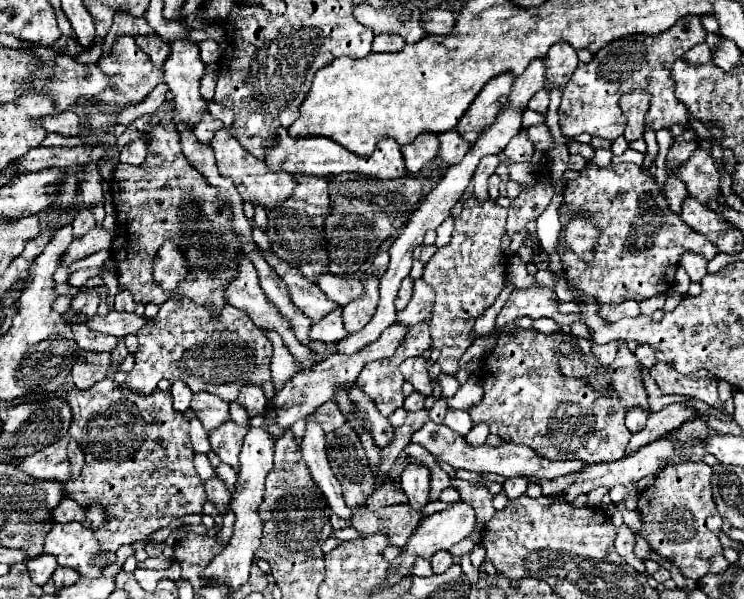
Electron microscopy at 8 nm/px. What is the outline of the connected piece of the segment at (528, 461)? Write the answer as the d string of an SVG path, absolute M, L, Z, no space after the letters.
M428 421L426 425L422 425L412 437L410 443L418 443L424 449L428 449L436 459L446 461L448 465L452 465L454 469L466 469L466 471L488 471L488 473L498 473L502 477L516 477L516 475L528 475L528 477L536 477L536 479L554 479L554 477L564 477L564 475L572 475L572 473L580 473L588 467L588 463L580 463L580 459L570 459L570 461L552 461L552 459L544 459L540 455L536 455L536 451L532 451L530 447L522 447L522 445L514 445L514 443L504 443L500 447L488 447L488 445L480 445L480 447L472 447L466 445L464 439L454 433L452 429L448 429L446 425L438 425L434 421Z

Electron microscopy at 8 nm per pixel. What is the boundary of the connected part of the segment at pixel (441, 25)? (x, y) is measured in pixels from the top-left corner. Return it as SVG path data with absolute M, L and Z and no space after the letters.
M430 9L422 13L422 23L428 33L432 35L450 35L452 27L456 25L454 13L444 9Z

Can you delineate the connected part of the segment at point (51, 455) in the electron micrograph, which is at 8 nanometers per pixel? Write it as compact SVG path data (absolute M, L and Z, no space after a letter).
M64 437L44 447L42 451L34 453L32 457L24 457L18 463L18 469L40 481L62 481L64 483L70 477L66 445L68 445L68 439Z

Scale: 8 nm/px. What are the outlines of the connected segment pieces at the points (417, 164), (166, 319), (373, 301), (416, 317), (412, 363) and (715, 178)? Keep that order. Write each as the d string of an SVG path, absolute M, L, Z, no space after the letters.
M432 133L418 135L418 139L414 139L406 147L402 147L406 169L410 173L418 173L426 163L436 159L436 151L440 151L438 135L432 135Z
M174 295L164 305L160 305L160 311L154 319L158 323L150 323L136 333L136 363L124 383L134 393L152 393L160 379L182 379L194 393L208 391L228 403L236 401L236 395L244 385L262 387L268 399L274 395L268 369L272 343L242 309L226 305L222 307L220 315L212 319L208 307L200 307L188 297Z
M364 275L362 277L364 293L352 303L344 305L344 325L350 335L360 331L372 319L378 307L378 285L380 285L378 275Z
M416 279L414 281L414 295L412 295L408 307L404 311L400 311L396 321L410 327L410 325L416 325L416 323L428 319L430 311L432 311L432 303L436 299L434 295L436 293L432 291L432 287L428 287L428 283L424 283L424 279Z
M422 355L406 359L406 365L400 365L400 373L404 375L406 381L410 381L414 385L416 391L420 391L426 397L432 395L432 385L430 385L430 377L428 377L428 363Z
M698 147L686 163L666 169L668 177L678 177L684 181L688 195L696 197L708 207L708 201L718 201L720 197L720 169L708 149Z

